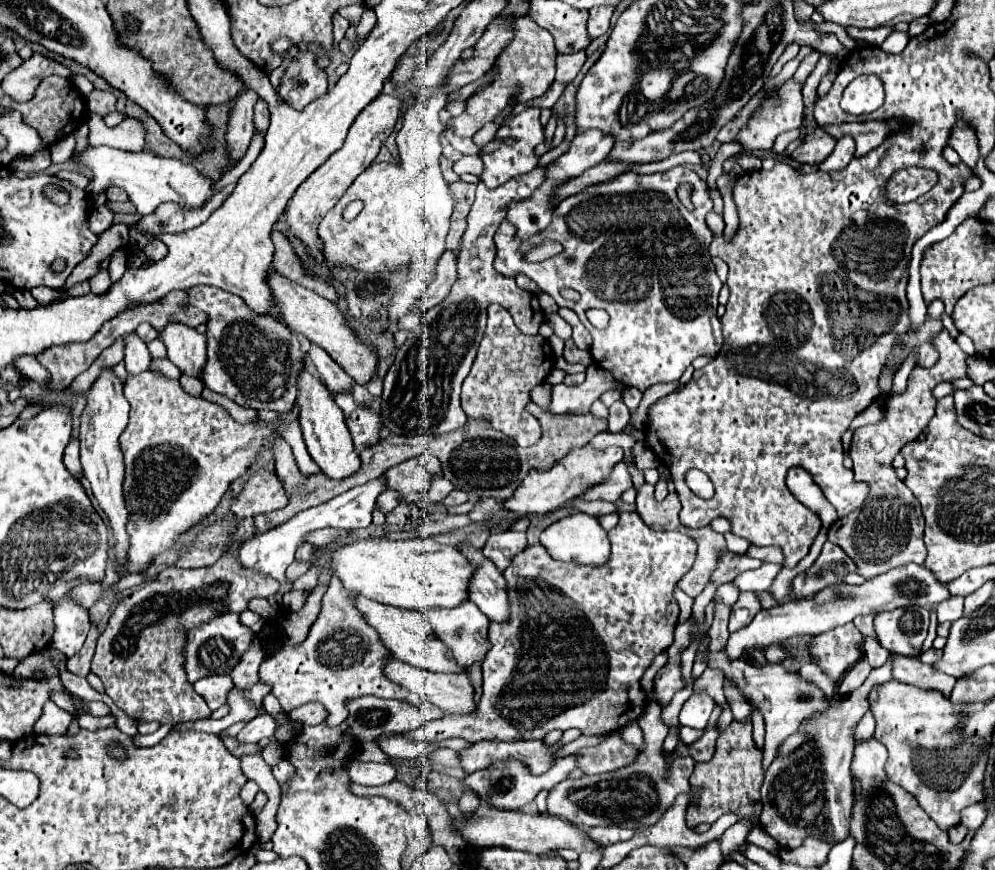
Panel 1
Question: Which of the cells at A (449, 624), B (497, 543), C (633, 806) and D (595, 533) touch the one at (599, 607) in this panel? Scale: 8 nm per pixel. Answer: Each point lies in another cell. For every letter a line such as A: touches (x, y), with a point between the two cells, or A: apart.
A: touches (488, 641)
B: touches (513, 557)
C: touches (643, 709)
D: touches (578, 562)

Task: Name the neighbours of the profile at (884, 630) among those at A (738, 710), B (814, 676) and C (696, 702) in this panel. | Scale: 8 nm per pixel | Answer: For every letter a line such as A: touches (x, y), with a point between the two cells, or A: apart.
A: apart
B: apart
C: apart

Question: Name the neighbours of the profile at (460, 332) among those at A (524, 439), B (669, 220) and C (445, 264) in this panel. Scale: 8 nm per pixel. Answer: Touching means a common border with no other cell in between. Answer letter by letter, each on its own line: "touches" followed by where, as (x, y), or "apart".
A: touches (511, 316)
B: touches (495, 255)
C: touches (452, 284)

